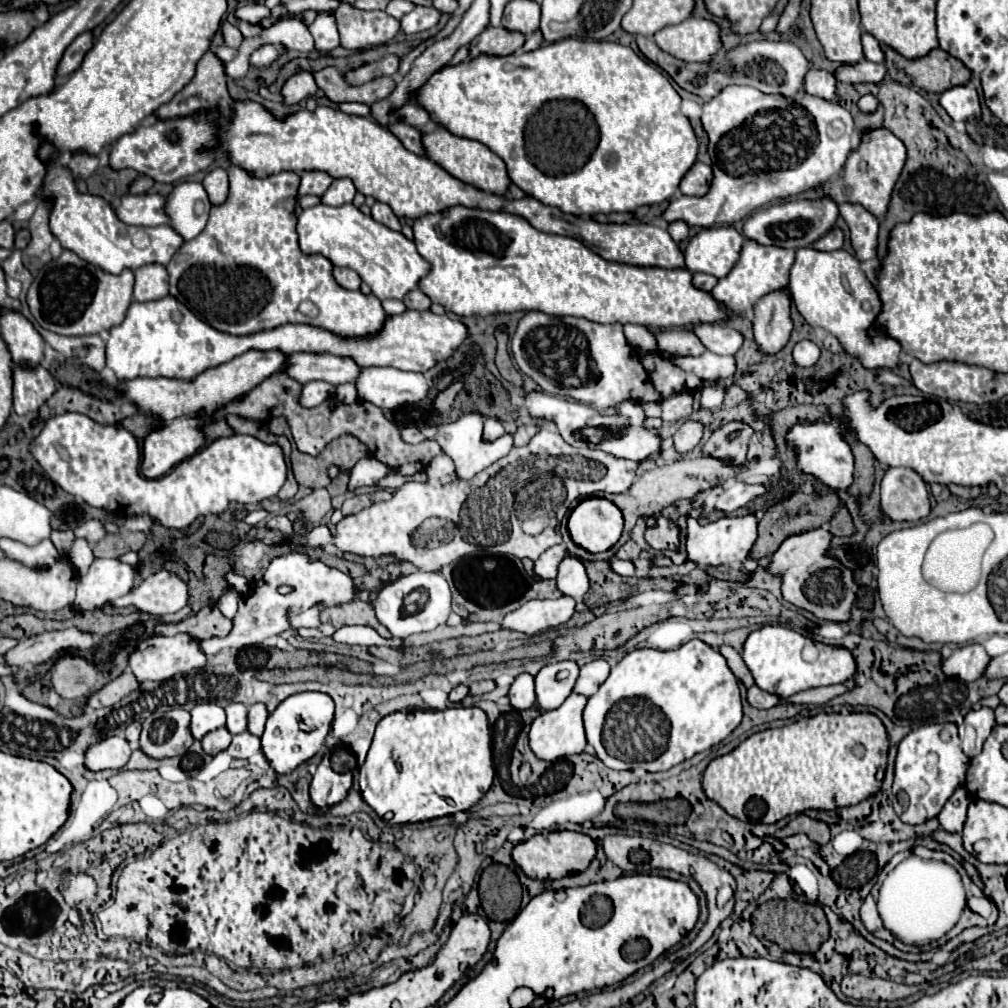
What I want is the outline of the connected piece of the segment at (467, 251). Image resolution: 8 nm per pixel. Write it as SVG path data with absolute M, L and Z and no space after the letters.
M454 205L440 213L418 217L412 225L414 243L418 253L432 265L432 271L420 281L420 289L440 303L444 309L460 317L488 317L496 313L514 311L542 311L546 315L586 317L596 323L636 323L650 329L688 327L698 321L718 323L726 319L726 311L704 293L692 287L692 275L688 269L658 269L658 267L634 267L602 259L590 251L578 239L552 235L534 229L524 217L508 211L484 211Z

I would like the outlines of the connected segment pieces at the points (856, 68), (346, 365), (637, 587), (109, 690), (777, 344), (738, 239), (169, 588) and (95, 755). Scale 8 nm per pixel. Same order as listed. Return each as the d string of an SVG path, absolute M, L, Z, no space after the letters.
M864 59L856 65L842 65L834 75L842 83L882 83L886 79L886 67Z
M292 353L288 355L286 373L300 381L328 381L332 385L342 385L348 381L356 381L362 367L350 357L338 357L330 353Z
M584 561L586 575L590 579L590 591L588 591L588 609L600 607L604 603L612 603L618 599L626 599L630 595L636 595L640 591L648 589L660 589L672 592L682 583L675 582L671 578L648 579L648 577L620 577L616 575L608 561Z
M126 669L122 675L118 675L114 681L110 681L108 685L104 685L100 691L92 693L86 701L88 707L110 707L114 703L118 703L122 697L126 697L128 693L136 691L138 689L138 681L134 679L132 671Z
M774 291L762 297L754 307L752 325L760 353L776 355L778 351L782 351L792 333L790 293Z
M732 227L704 229L690 239L684 257L690 271L700 271L722 279L740 257L744 237Z
M158 571L152 577L148 577L138 589L132 593L134 607L146 613L164 615L164 613L176 613L188 603L188 587L182 579L178 579L174 573Z
M110 737L94 743L86 751L86 767L92 771L122 769L132 755L132 749L124 737Z

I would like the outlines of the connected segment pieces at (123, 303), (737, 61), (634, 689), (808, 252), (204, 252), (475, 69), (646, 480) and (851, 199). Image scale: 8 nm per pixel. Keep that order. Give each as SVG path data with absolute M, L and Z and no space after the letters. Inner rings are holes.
M62 251L58 259L40 269L28 289L26 301L34 319L48 331L60 335L98 335L122 323L132 303L132 287L132 271L126 269L120 275L110 275L100 267L82 261L76 253Z
M636 35L638 49L656 65L660 65L682 89L700 95L702 99L716 97L728 85L750 85L760 89L762 93L778 93L778 95L796 95L802 91L802 83L806 71L812 69L812 63L804 57L798 45L790 41L756 41L748 45L738 45L728 53L718 53L712 63L684 63L670 53L662 51L652 39Z
M692 639L674 651L630 651L612 667L610 677L588 699L584 709L588 743L594 747L598 759L610 769L642 767L646 771L666 771L726 739L740 725L740 721L742 701L738 679L728 669L726 659L700 639Z
M806 247L796 251L796 261L790 271L790 293L800 315L812 327L832 333L844 351L858 359L862 367L870 371L900 367L900 343L886 333L870 335L870 329L876 325L878 311L882 309L882 301L878 299L874 283L860 269L860 261L854 255L846 253L844 249L822 253Z
M230 167L228 169L228 175L230 175L230 193L228 193L228 199L226 203L222 205L216 205L212 207L210 211L210 219L204 227L204 231L194 237L192 241L186 241L178 253L172 257L172 261L168 263L168 275L170 275L170 295L174 299L178 299L182 305L186 305L198 319L202 319L204 323L208 323L210 327L218 329L218 331L224 331L224 333L230 333L230 335L252 335L252 333L258 333L258 331L266 331L266 329L274 329L274 327L280 327L280 325L286 325L286 323L306 323L306 325L314 325L314 327L320 327L320 329L326 329L342 339L360 339L360 337L370 337L370 335L376 335L382 325L386 323L388 319L388 313L382 309L380 305L380 299L376 295L364 295L360 291L348 291L348 289L342 289L334 277L332 277L332 263L322 257L322 255L304 255L298 247L298 235L296 235L296 217L292 215L294 207L298 205L298 183L300 183L300 177L296 173L290 173L290 171L284 171L284 173L278 173L278 175L270 175L266 179L256 179L256 177L250 177L244 169L240 167ZM304 301L310 301L318 307L318 315L316 317L308 317L304 313L300 313L300 303Z
M562 39L550 45L542 45L536 51L530 53L520 53L520 55L506 55L506 57L488 57L480 55L476 59L464 61L456 67L444 67L436 71L428 83L416 93L416 101L430 113L430 117L438 123L442 123L450 133L466 139L474 139L484 143L488 149L492 149L508 167L508 175L512 183L516 183L520 189L524 189L528 195L536 197L544 205L558 207L564 213L578 215L578 217L588 217L596 213L630 213L642 205L654 205L668 201L686 171L696 163L698 155L698 139L694 135L694 129L688 121L688 117L680 111L680 95L676 89L670 85L670 81L648 61L640 59L630 47L624 47L620 43L612 41L580 41L580 39Z
M690 457L690 459L680 459L680 461L674 461L670 465L662 465L662 467L652 469L652 471L642 473L642 477L638 477L632 483L630 491L626 491L626 493L618 493L618 495L598 493L598 495L606 497L608 501L612 501L622 511L624 521L626 521L624 535L630 535L638 517L658 513L660 509L664 509L666 505L670 505L678 499L692 499L698 491L704 491L704 489L714 487L714 485L722 485L736 471L738 471L738 467L726 465L726 463L722 463L718 459L712 459L712 457Z
M878 129L864 133L860 147L848 157L844 171L840 177L828 181L822 189L832 195L832 199L842 205L842 203L858 203L866 211L870 211L876 219L884 219L890 203L890 195L894 189L894 183L898 181L898 175L906 163L906 147L904 143L892 135L888 129Z

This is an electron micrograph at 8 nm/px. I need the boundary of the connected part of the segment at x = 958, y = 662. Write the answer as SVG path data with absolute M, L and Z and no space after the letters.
M974 643L956 649L948 659L944 659L942 671L950 677L960 675L962 681L976 681L984 675L986 663L990 663L990 655L986 653L984 645Z

